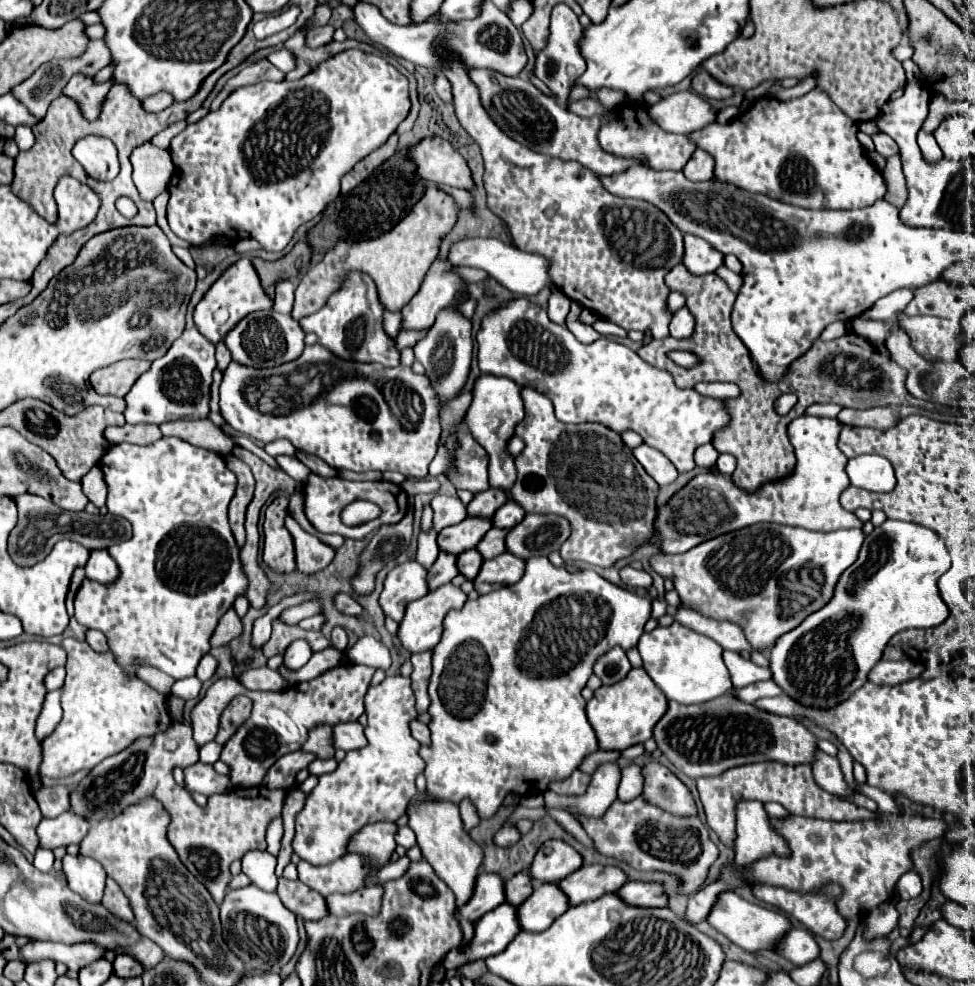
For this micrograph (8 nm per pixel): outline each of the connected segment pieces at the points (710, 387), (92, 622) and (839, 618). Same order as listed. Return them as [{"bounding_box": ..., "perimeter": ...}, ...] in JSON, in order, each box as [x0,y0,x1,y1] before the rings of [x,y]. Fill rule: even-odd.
[{"bounding_box":[695,382,739,398],"perimeter":[[[699,382],[695,384],[695,390],[701,394],[701,396],[707,396],[707,398],[735,398],[739,394],[739,388],[735,384],[707,384],[707,382]]]},{"bounding_box":[77,436,247,680],"perimeter":[[[169,436],[169,438],[161,438],[155,444],[149,446],[137,446],[137,444],[115,444],[109,446],[109,450],[105,452],[105,456],[99,462],[101,470],[103,470],[105,482],[107,482],[107,510],[108,513],[119,515],[127,518],[133,524],[133,538],[123,542],[123,544],[115,544],[108,549],[109,554],[118,565],[121,574],[119,580],[113,584],[99,584],[93,580],[83,580],[79,592],[77,592],[77,622],[83,624],[85,628],[95,628],[101,630],[107,640],[109,640],[109,648],[115,654],[115,658],[119,660],[119,664],[127,670],[133,672],[133,662],[141,662],[141,664],[151,664],[155,668],[159,668],[161,672],[173,676],[175,680],[179,678],[189,678],[195,676],[195,668],[199,664],[199,660],[209,652],[209,638],[219,622],[219,618],[233,606],[233,598],[237,598],[239,594],[245,594],[247,588],[247,578],[241,570],[241,560],[239,560],[239,548],[235,544],[235,538],[229,530],[229,522],[227,522],[227,506],[231,502],[231,498],[235,496],[235,488],[237,488],[237,476],[227,468],[227,462],[221,454],[215,454],[211,450],[205,448],[197,448],[181,438]]]},{"bounding_box":[769,520,951,710],"perimeter":[[[885,520],[865,538],[857,562],[841,574],[833,598],[821,610],[807,616],[807,620],[803,620],[803,624],[799,624],[795,630],[781,636],[775,648],[771,648],[769,670],[773,674],[773,682],[781,686],[787,696],[807,708],[829,710],[849,700],[855,690],[867,682],[867,674],[881,660],[883,650],[893,634],[905,628],[937,626],[947,618],[947,606],[939,596],[937,580],[943,572],[947,572],[949,566],[951,560],[947,548],[935,532],[913,522]]]}]

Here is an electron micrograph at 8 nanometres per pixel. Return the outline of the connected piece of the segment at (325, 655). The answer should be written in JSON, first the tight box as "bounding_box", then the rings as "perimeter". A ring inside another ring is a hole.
{"bounding_box":[279,648,347,684],"perimeter":[[[325,648],[323,652],[317,652],[311,656],[311,660],[297,672],[289,672],[287,668],[279,668],[279,672],[289,680],[289,684],[295,682],[305,682],[305,680],[313,680],[321,674],[325,674],[327,670],[333,670],[337,666],[343,666],[347,662],[345,652],[337,650],[337,648]]]}

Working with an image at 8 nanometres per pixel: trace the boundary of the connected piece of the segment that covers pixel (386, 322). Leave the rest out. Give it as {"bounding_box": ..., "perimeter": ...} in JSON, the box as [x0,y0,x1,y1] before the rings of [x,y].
{"bounding_box":[383,312,399,338],"perimeter":[[[385,312],[385,316],[383,316],[383,330],[391,336],[391,338],[395,338],[397,334],[399,334],[399,312]]]}

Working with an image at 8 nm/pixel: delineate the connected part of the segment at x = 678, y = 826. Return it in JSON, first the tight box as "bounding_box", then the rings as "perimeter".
{"bounding_box":[581,796,717,896],"perimeter":[[[641,796],[633,802],[615,802],[603,818],[581,818],[581,826],[593,838],[597,850],[623,860],[637,870],[661,870],[679,878],[679,894],[693,896],[705,884],[709,866],[717,860],[717,846],[699,818],[679,818],[653,808]]]}

